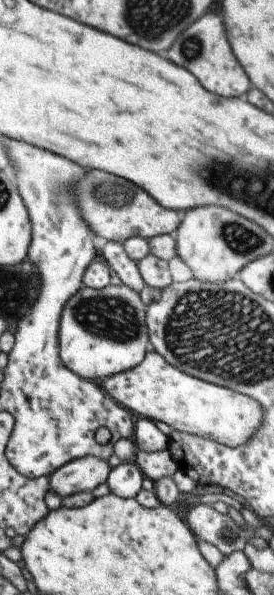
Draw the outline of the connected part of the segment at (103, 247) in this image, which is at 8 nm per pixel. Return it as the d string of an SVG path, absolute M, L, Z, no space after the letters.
M102 241L99 243L99 248L102 251L101 258L116 272L123 284L130 286L132 290L136 290L140 294L146 284L140 274L137 262L132 260L124 250L123 242Z

